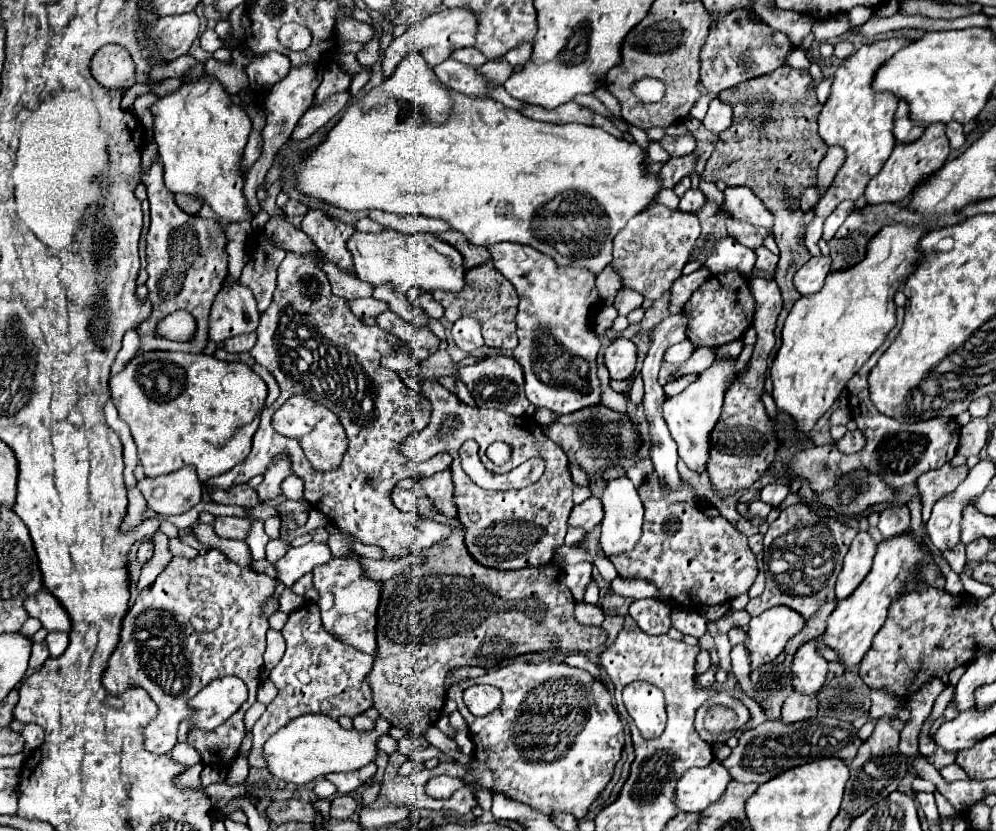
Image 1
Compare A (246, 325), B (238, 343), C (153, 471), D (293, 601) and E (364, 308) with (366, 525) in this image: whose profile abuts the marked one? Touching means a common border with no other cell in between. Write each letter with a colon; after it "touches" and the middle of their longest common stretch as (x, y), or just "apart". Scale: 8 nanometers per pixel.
A: touches (258, 323)
B: touches (255, 342)
C: touches (246, 456)
D: apart
E: touches (352, 312)

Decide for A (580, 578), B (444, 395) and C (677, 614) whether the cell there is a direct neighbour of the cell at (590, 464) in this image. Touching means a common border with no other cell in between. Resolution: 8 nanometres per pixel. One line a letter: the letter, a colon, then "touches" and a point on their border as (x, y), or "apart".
A: apart
B: touches (557, 444)
C: apart

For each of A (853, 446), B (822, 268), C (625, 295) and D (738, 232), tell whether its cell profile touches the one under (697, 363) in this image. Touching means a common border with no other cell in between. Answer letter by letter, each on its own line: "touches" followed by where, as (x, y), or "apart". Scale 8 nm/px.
A: apart
B: apart
C: apart
D: apart

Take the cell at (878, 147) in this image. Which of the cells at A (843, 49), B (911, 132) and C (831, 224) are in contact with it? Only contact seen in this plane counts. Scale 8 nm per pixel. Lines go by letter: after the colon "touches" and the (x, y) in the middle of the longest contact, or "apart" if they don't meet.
A: touches (849, 55)
B: touches (893, 123)
C: touches (840, 203)

